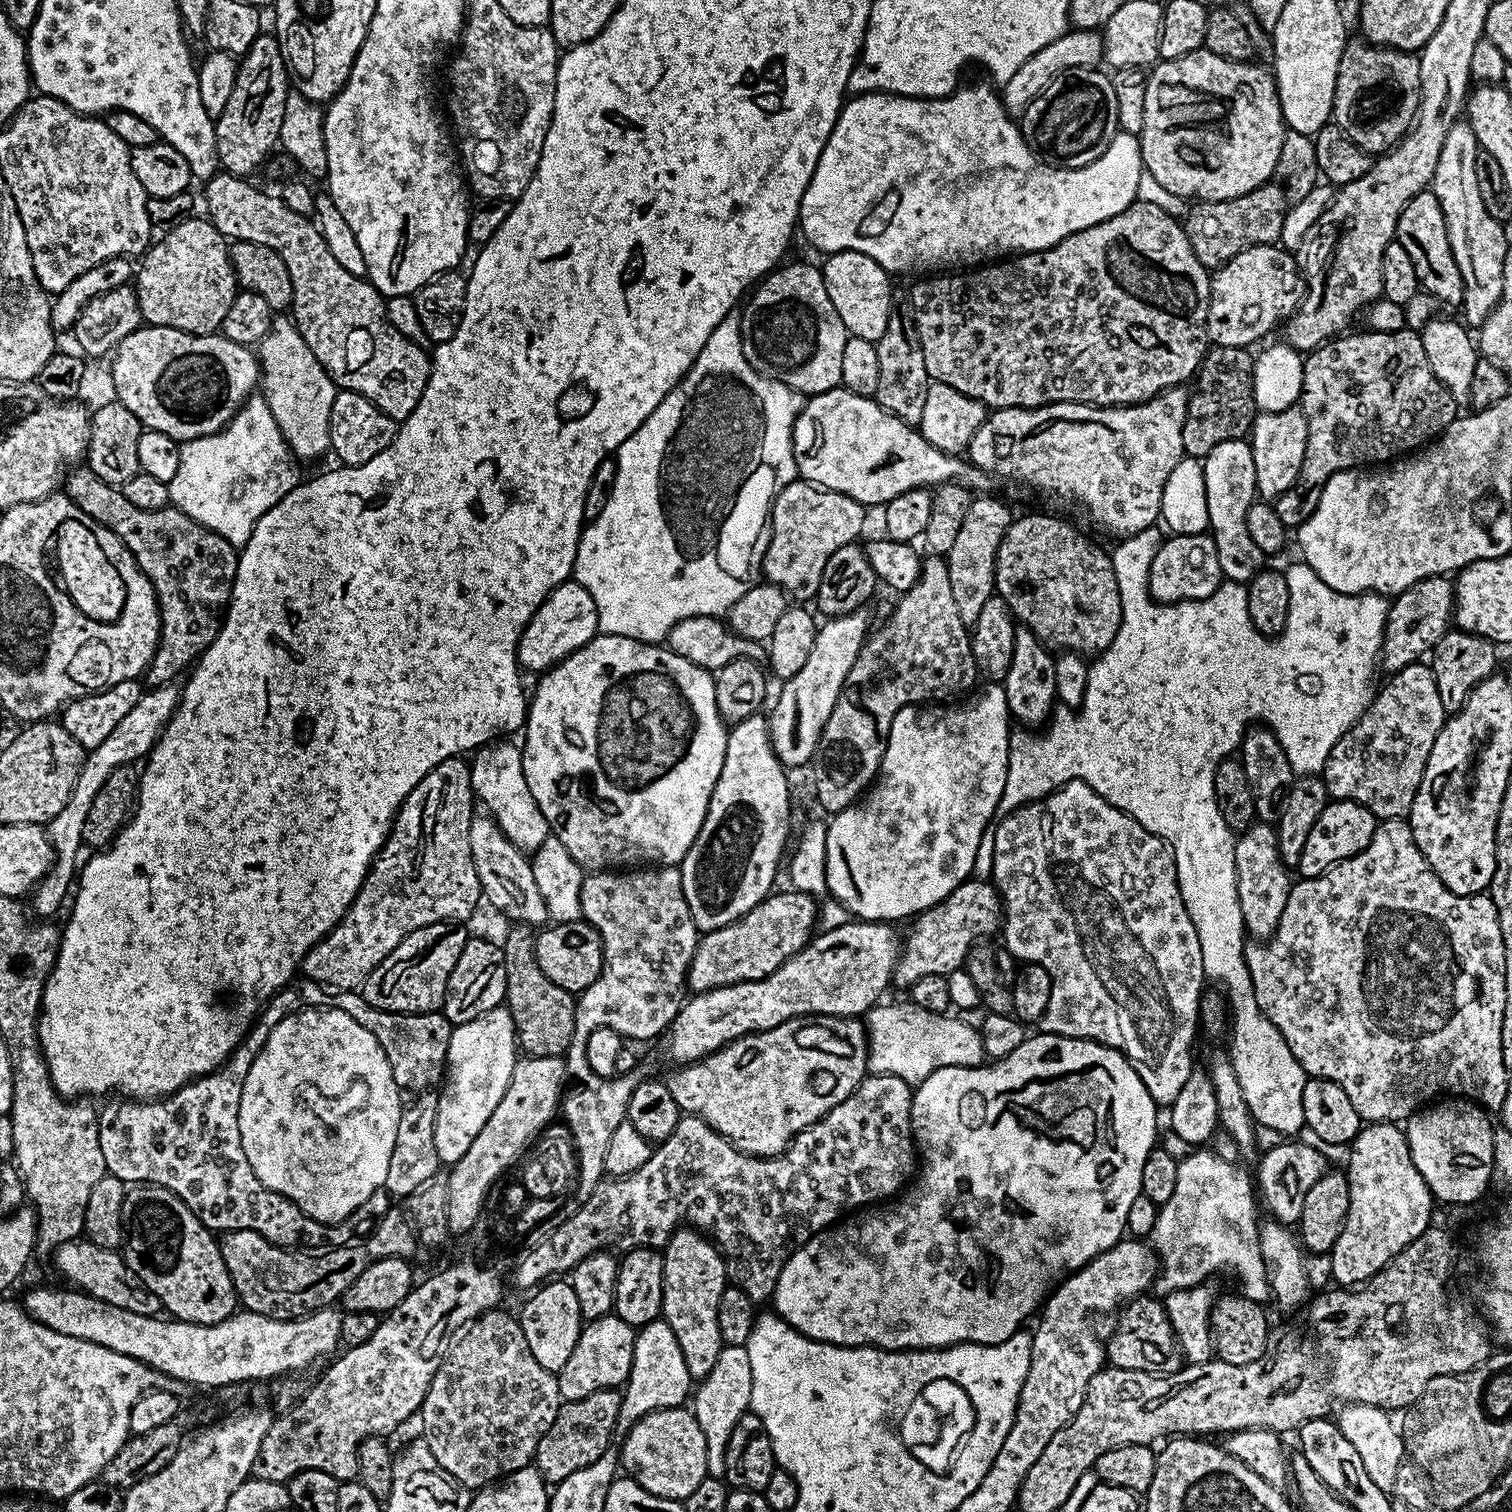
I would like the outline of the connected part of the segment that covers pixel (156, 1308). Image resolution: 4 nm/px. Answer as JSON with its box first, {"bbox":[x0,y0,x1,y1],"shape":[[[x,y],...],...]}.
{"bbox":[52,1238,163,1316],"shape":[[[77,1238],[60,1244],[52,1259],[57,1270],[67,1279],[65,1281],[89,1296],[143,1316],[155,1316],[163,1311],[161,1300],[154,1293],[135,1284],[123,1255],[115,1249],[100,1248],[94,1243]]]}

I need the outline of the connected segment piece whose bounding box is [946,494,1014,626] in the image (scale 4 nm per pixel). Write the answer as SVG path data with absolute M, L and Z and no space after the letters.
M980 494L973 499L966 518L962 518L962 530L954 537L954 546L946 553L950 570L950 591L954 593L954 603L958 606L958 618L966 625L972 625L978 618L985 602L996 591L995 559L998 558L998 546L1003 535L1013 522L1011 512L1000 500Z

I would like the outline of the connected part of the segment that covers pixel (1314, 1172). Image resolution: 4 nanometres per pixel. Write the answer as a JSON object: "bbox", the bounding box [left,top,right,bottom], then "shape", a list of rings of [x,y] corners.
{"bbox":[1256,1140,1328,1226],"shape":[[[1284,1140],[1280,1145],[1265,1151],[1260,1156],[1262,1158],[1258,1174],[1256,1173],[1256,1188],[1263,1207],[1265,1204],[1268,1214],[1285,1226],[1299,1223],[1307,1191],[1328,1170],[1327,1155],[1325,1158],[1319,1147],[1316,1149],[1310,1144],[1298,1141]]]}

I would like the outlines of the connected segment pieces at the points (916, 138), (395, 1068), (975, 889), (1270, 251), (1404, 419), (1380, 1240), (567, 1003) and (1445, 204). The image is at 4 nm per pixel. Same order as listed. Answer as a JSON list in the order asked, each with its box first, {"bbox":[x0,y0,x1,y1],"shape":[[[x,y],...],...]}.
[{"bbox":[798,84,1142,274],"shape":[[[980,84],[977,88],[957,87],[956,91],[944,97],[942,100],[923,100],[917,96],[895,96],[893,92],[862,92],[853,95],[851,99],[845,103],[840,109],[838,118],[834,122],[834,130],[830,134],[830,138],[826,142],[826,146],[822,150],[822,154],[818,158],[818,166],[814,170],[814,174],[810,178],[810,186],[806,186],[806,194],[800,203],[800,218],[798,221],[799,231],[804,231],[804,236],[817,248],[821,254],[831,254],[840,251],[857,251],[861,254],[868,254],[870,258],[874,258],[879,266],[882,266],[889,274],[896,272],[920,272],[916,274],[944,274],[949,270],[968,270],[973,266],[983,265],[985,262],[991,261],[993,258],[1008,258],[1013,254],[1023,254],[1025,252],[1041,252],[1047,248],[1053,248],[1058,242],[1062,242],[1062,238],[1066,238],[1070,234],[1074,234],[1078,230],[1086,230],[1090,226],[1100,224],[1106,218],[1114,218],[1114,214],[1122,214],[1122,210],[1129,208],[1137,199],[1136,191],[1138,190],[1139,176],[1142,171],[1142,161],[1140,158],[1140,141],[1137,137],[1131,136],[1129,132],[1117,131],[1116,137],[1110,142],[1110,146],[1103,154],[1094,162],[1090,162],[1084,168],[1062,168],[1051,162],[1045,162],[1041,157],[1029,148],[1028,143],[1024,141],[1024,136],[1019,130],[1017,121],[1009,116],[1004,108],[1004,101],[1001,93],[995,87],[987,88],[986,85]]]},{"bbox":[300,978,454,1222],"shape":[[[304,978],[300,984],[300,1004],[311,1006],[314,1008],[322,1008],[327,1005],[329,1008],[337,1008],[342,1010],[342,1014],[350,1014],[350,1018],[354,1018],[354,1022],[358,1022],[358,1026],[366,1026],[366,1030],[370,1030],[370,1034],[374,1034],[374,1038],[378,1038],[378,1046],[382,1046],[382,1050],[386,1054],[386,1058],[390,1062],[390,1070],[394,1074],[394,1082],[400,1091],[401,1105],[407,1110],[401,1111],[400,1121],[398,1122],[398,1138],[394,1142],[394,1154],[390,1154],[390,1170],[386,1174],[386,1182],[383,1188],[374,1190],[374,1194],[370,1194],[370,1198],[356,1211],[355,1219],[369,1220],[375,1222],[384,1216],[389,1208],[393,1207],[394,1201],[407,1201],[410,1194],[414,1194],[414,1190],[418,1190],[420,1186],[426,1182],[437,1179],[438,1170],[441,1171],[442,1165],[438,1158],[438,1150],[435,1146],[434,1126],[436,1125],[435,1111],[420,1112],[424,1108],[424,1104],[431,1105],[437,1099],[438,1089],[441,1087],[442,1081],[446,1076],[448,1066],[448,1047],[450,1046],[450,1034],[454,1025],[445,1018],[443,1011],[435,1012],[387,1012],[381,1008],[370,1006],[366,1002],[366,998],[356,990],[351,992],[333,991],[330,995],[329,989],[323,984],[314,982],[313,980]]]},{"bbox":[892,878,1002,990],"shape":[[[969,878],[952,891],[941,904],[927,908],[915,917],[912,929],[903,941],[900,958],[892,972],[892,984],[907,990],[918,978],[926,974],[947,976],[964,967],[966,954],[978,938],[988,938],[1002,924],[1002,901],[1000,893],[988,880]]]},{"bbox":[1208,244,1306,348],"shape":[[[1259,244],[1242,250],[1237,256],[1215,269],[1210,279],[1212,289],[1208,303],[1208,339],[1217,348],[1222,346],[1248,348],[1255,340],[1262,339],[1267,332],[1274,331],[1276,327],[1277,331],[1296,311],[1306,291],[1297,257],[1289,249],[1271,244]]]},{"bbox":[1274,330,1458,530],"shape":[[[1364,330],[1364,332],[1358,333],[1357,336],[1348,335],[1341,334],[1321,344],[1320,347],[1312,349],[1311,352],[1307,353],[1304,360],[1304,377],[1302,378],[1302,388],[1298,404],[1304,413],[1306,426],[1308,427],[1306,458],[1302,462],[1302,470],[1300,471],[1298,483],[1290,486],[1290,490],[1286,490],[1286,494],[1282,494],[1274,501],[1278,518],[1282,518],[1284,527],[1289,530],[1299,528],[1302,522],[1306,522],[1310,518],[1310,514],[1314,514],[1314,506],[1318,506],[1318,498],[1322,494],[1326,482],[1334,474],[1344,472],[1347,468],[1360,468],[1367,465],[1364,464],[1367,460],[1376,460],[1372,462],[1391,462],[1403,457],[1405,454],[1415,453],[1417,450],[1423,449],[1429,442],[1435,441],[1458,415],[1456,399],[1448,393],[1446,386],[1442,386],[1442,382],[1438,382],[1438,378],[1434,378],[1434,370],[1430,370],[1430,362],[1426,362],[1426,350],[1422,350],[1419,331],[1405,330],[1396,333],[1386,333]]]},{"bbox":[1330,1122,1434,1286],"shape":[[[1392,1122],[1368,1124],[1350,1147],[1346,1165],[1350,1210],[1330,1253],[1332,1276],[1340,1286],[1359,1286],[1378,1274],[1433,1223],[1434,1189],[1414,1166],[1403,1127]]]},{"bbox":[502,922,577,1057],"shape":[[[519,922],[513,923],[511,927],[502,939],[508,979],[506,1007],[512,1011],[516,1023],[519,1047],[523,1051],[525,1048],[528,1056],[563,1057],[572,1044],[572,1039],[577,1036],[577,997],[562,990],[562,986],[554,986],[554,982],[542,974],[542,966],[538,966],[536,957],[536,932],[529,925]]]},{"bbox":[1430,122,1510,329],"shape":[[[1457,122],[1446,134],[1446,142],[1442,142],[1442,154],[1438,154],[1438,166],[1434,170],[1434,178],[1430,190],[1438,198],[1438,206],[1442,206],[1442,218],[1446,218],[1446,234],[1450,238],[1450,250],[1454,250],[1454,262],[1458,262],[1458,274],[1462,274],[1464,283],[1464,302],[1462,320],[1469,329],[1479,329],[1486,322],[1488,315],[1496,309],[1502,296],[1502,261],[1506,259],[1506,250],[1510,240],[1504,233],[1505,225],[1501,221],[1490,218],[1482,193],[1478,191],[1478,173],[1476,171],[1476,154],[1478,145],[1474,130],[1467,122]]]}]

